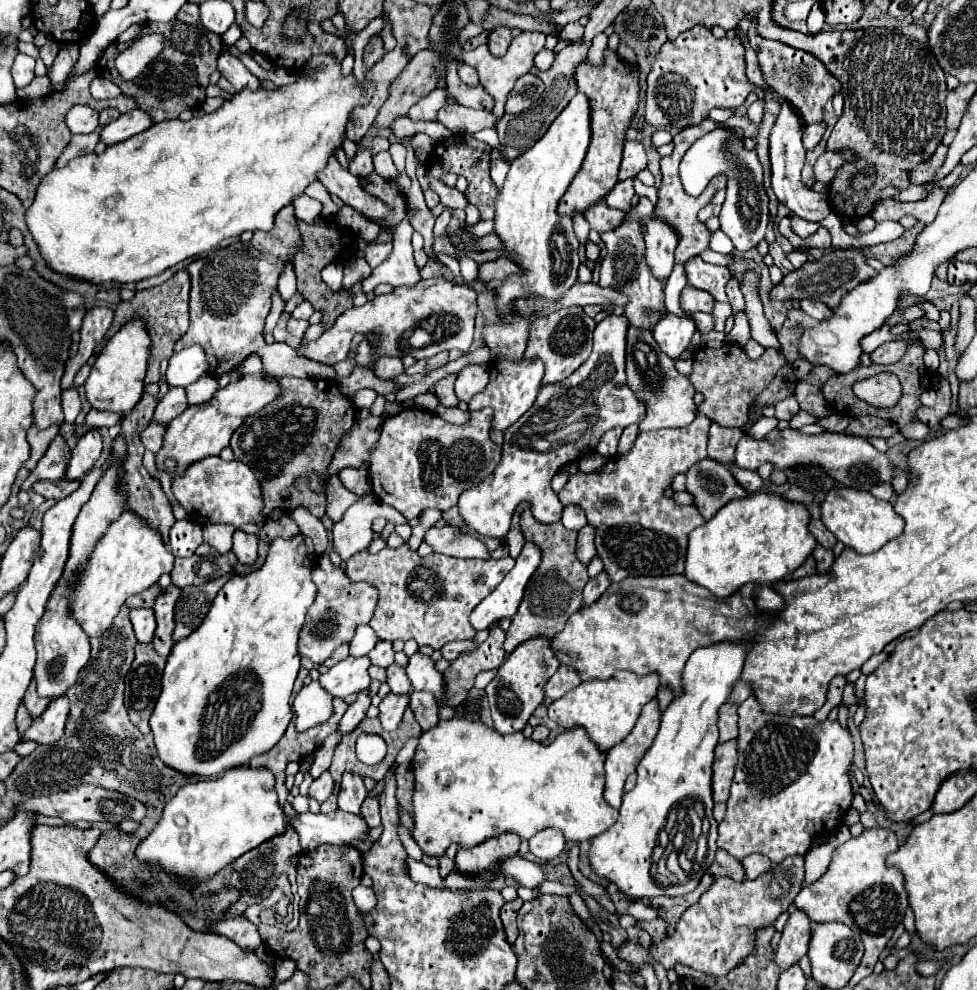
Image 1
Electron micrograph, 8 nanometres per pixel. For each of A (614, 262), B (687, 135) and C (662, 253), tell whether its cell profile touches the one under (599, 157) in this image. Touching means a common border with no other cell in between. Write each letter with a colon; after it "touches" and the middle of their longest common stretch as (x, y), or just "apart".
A: apart
B: apart
C: apart

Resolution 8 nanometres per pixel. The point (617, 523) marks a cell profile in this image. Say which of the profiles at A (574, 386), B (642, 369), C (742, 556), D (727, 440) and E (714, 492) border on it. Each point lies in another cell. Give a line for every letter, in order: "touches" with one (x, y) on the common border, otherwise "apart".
A: touches (560, 500)
B: touches (670, 427)
C: touches (687, 544)
D: touches (707, 439)
E: touches (700, 511)

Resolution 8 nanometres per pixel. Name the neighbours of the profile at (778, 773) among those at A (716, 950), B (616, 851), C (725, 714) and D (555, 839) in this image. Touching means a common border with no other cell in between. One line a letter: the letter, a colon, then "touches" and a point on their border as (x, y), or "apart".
A: touches (788, 856)
B: touches (717, 835)
C: touches (737, 721)
D: apart

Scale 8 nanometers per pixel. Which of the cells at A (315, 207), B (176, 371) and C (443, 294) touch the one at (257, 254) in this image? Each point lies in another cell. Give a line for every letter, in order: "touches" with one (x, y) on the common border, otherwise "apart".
A: touches (295, 212)
B: touches (201, 349)
C: touches (312, 360)

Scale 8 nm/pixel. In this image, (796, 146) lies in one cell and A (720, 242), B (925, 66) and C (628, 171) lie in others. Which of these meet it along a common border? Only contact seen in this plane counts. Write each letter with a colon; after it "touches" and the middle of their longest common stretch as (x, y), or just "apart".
A: apart
B: touches (830, 202)
C: apart

